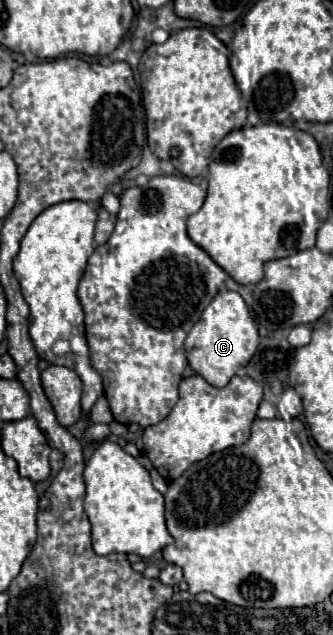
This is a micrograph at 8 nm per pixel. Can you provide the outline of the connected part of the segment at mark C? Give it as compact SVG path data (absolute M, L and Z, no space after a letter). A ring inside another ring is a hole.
M221 291L203 311L201 319L193 325L185 339L185 353L191 369L213 387L225 387L235 371L249 363L259 347L257 325L251 319L249 307L235 291Z

